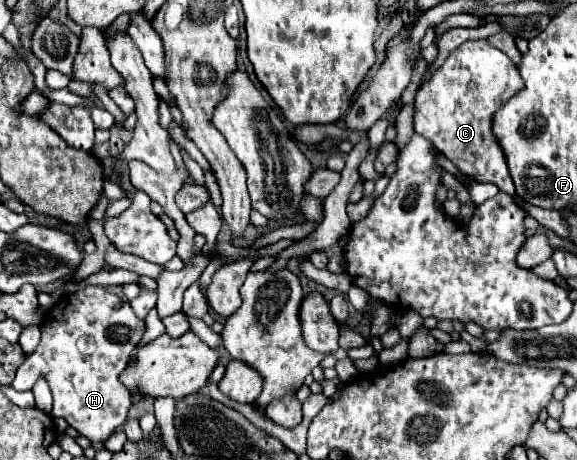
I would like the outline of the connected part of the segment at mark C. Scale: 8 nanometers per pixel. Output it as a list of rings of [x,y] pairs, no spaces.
[[[468,40],[452,50],[432,80],[418,90],[414,114],[416,132],[428,138],[468,178],[492,182],[502,192],[514,196],[504,152],[492,132],[492,118],[522,86],[522,76],[506,54],[486,40]]]

